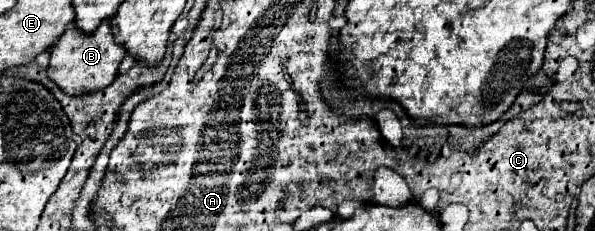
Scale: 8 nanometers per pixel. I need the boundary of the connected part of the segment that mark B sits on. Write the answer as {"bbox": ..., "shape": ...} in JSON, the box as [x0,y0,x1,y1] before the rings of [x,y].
{"bbox":[48,22,126,94],"shape":[[[102,22],[94,34],[86,34],[80,28],[68,28],[56,44],[50,48],[50,66],[48,66],[48,76],[68,94],[86,94],[100,90],[108,86],[116,74],[118,66],[126,54],[126,48],[118,44],[110,32],[110,22]]]}

